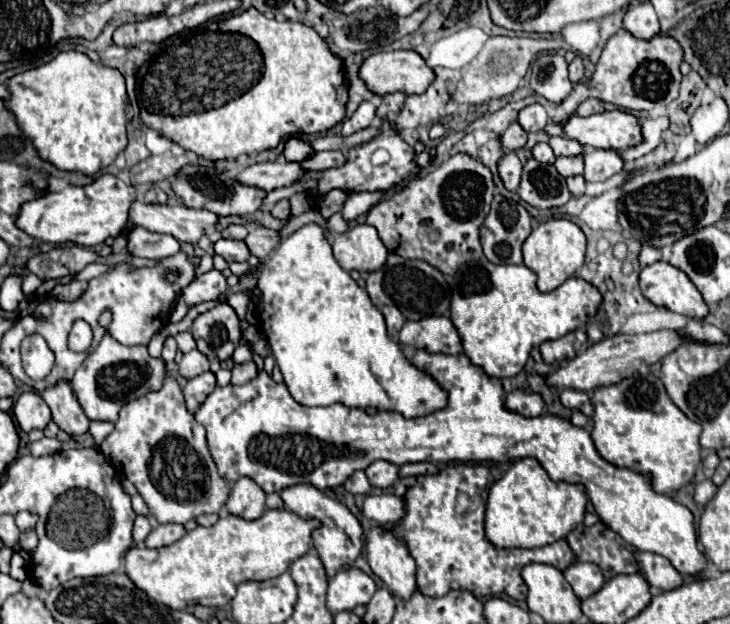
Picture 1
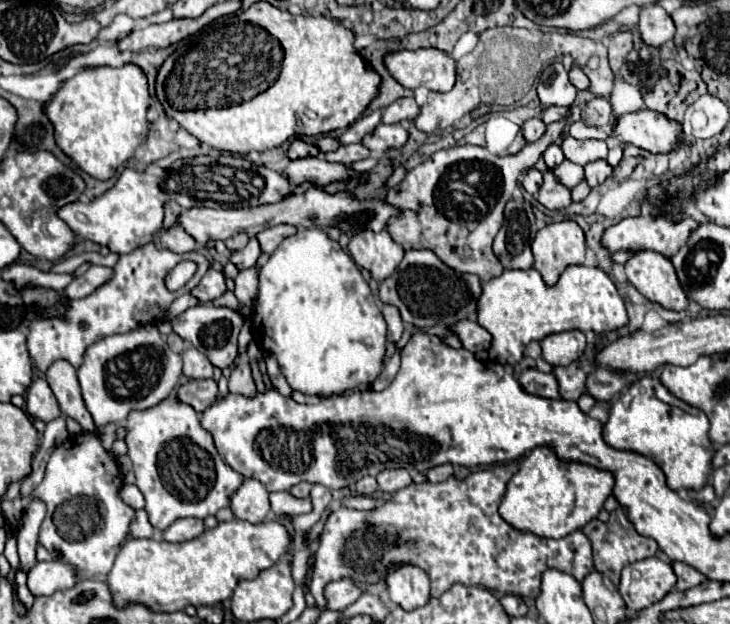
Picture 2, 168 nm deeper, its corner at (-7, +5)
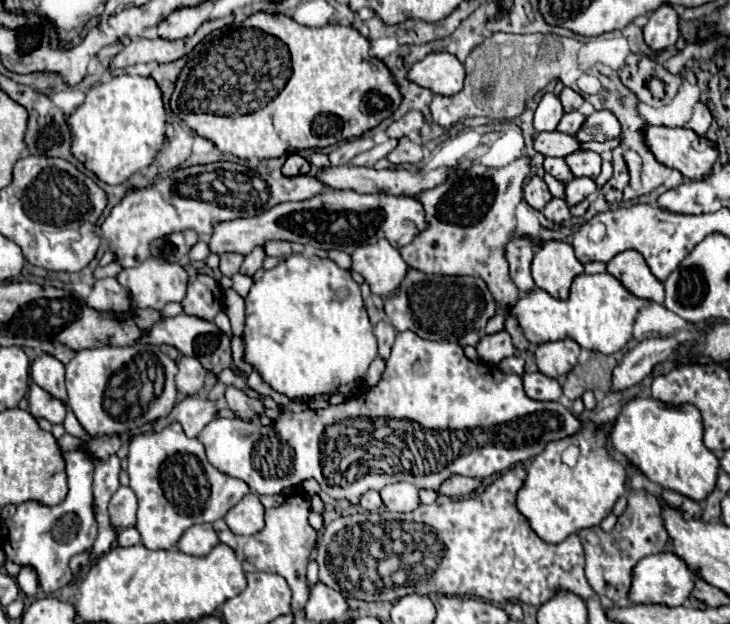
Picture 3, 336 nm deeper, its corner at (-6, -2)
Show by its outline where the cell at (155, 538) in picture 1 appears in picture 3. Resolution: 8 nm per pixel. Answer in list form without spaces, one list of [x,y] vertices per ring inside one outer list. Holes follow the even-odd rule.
[[[194,524],[178,540],[178,550],[192,554],[192,556],[204,556],[216,544],[218,544],[218,536],[212,524]]]

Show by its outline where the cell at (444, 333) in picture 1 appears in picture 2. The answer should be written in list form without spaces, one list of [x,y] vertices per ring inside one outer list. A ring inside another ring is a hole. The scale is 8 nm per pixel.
[[[463,319],[459,321],[453,331],[459,335],[459,339],[463,341],[463,347],[469,349],[471,353],[475,351],[487,351],[491,347],[491,335],[487,333],[487,329],[483,329],[479,323]]]

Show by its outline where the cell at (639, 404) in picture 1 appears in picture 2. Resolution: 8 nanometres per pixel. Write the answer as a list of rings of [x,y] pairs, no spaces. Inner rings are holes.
[[[641,377],[631,383],[611,405],[609,421],[603,429],[605,441],[623,451],[635,451],[653,459],[665,473],[671,489],[701,489],[709,481],[713,445],[707,437],[707,415],[671,395],[659,379]],[[671,401],[671,403],[667,403]]]

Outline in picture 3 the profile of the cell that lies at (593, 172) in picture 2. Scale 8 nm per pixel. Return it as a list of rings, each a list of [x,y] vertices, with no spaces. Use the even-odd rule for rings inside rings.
[[[572,178],[566,186],[566,202],[568,206],[574,206],[582,202],[588,196],[594,196],[596,192],[596,182],[592,178]]]

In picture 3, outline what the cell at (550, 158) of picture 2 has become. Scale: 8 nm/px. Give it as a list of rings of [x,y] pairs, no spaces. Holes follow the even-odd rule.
[[[544,158],[544,170],[558,180],[570,182],[574,178],[574,176],[570,176],[570,168],[564,162],[564,158]]]

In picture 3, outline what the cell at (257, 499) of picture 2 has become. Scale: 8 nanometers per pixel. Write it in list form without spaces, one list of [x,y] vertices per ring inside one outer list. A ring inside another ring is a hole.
[[[254,492],[246,494],[234,508],[230,508],[224,520],[234,534],[250,536],[260,532],[264,524],[264,506],[260,502],[260,496]]]

